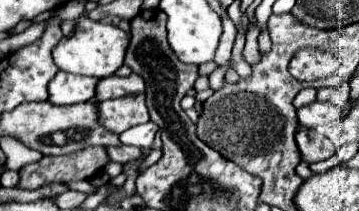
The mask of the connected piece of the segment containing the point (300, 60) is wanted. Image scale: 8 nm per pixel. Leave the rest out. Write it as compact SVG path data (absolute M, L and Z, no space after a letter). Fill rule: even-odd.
M301 49L289 65L289 71L299 81L315 81L333 75L339 69L335 55L323 53L319 49Z

